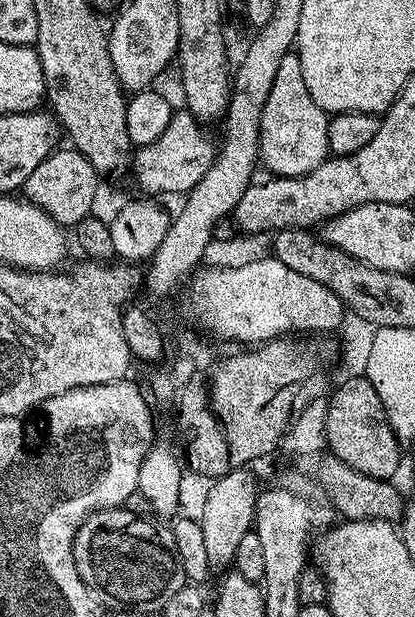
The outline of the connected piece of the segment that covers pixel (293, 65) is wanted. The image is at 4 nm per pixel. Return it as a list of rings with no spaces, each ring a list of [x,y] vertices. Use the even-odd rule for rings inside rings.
[[[298,57],[283,58],[269,100],[265,102],[265,112],[261,114],[259,156],[262,165],[267,165],[269,172],[278,177],[299,177],[315,170],[329,157],[328,121],[327,111],[315,103],[313,96],[309,96],[309,88],[305,88]],[[295,158],[299,158],[299,166],[279,166],[279,162],[295,162]]]

